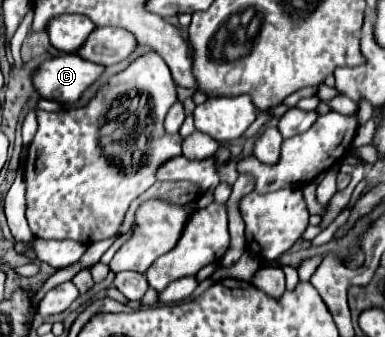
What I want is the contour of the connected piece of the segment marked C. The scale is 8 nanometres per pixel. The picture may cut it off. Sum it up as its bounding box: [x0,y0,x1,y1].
[34,54,104,104]

